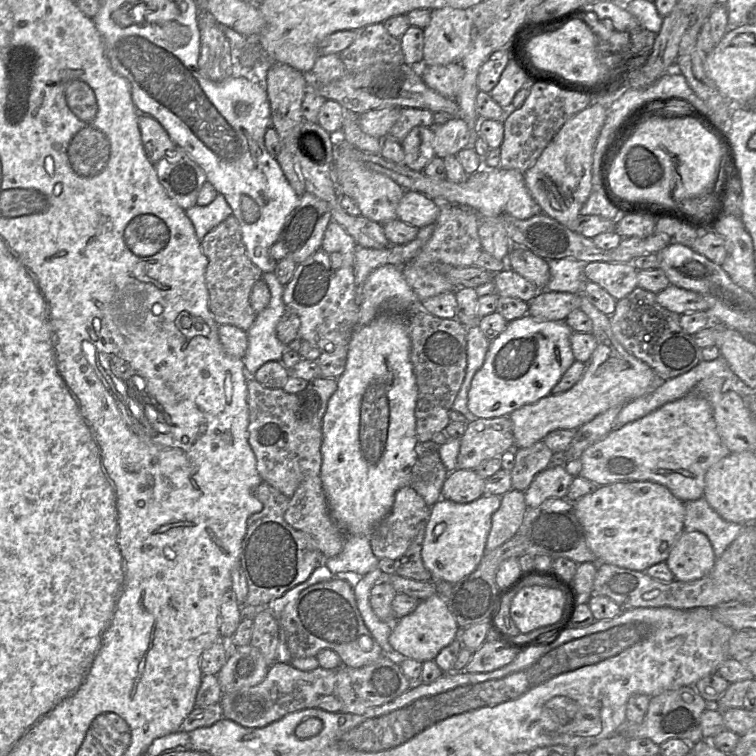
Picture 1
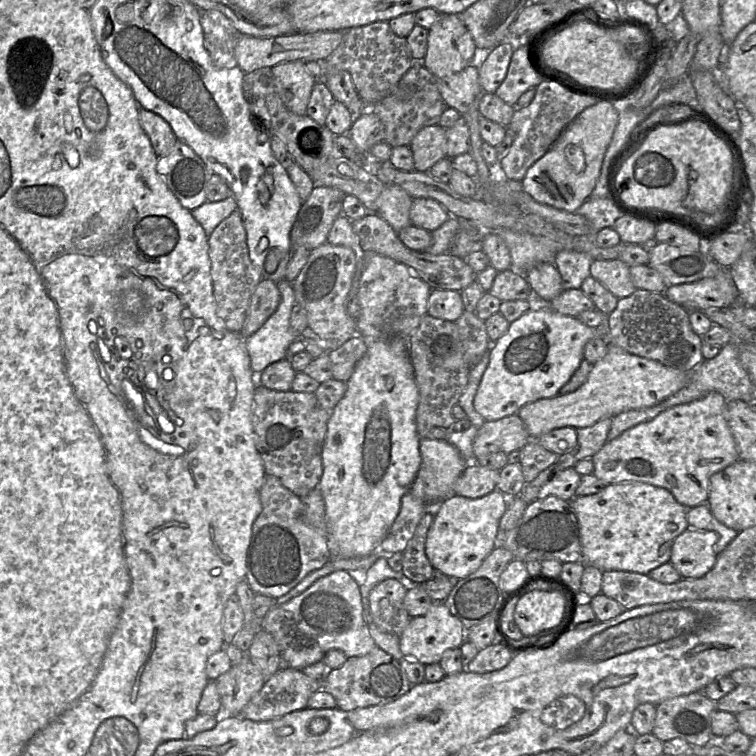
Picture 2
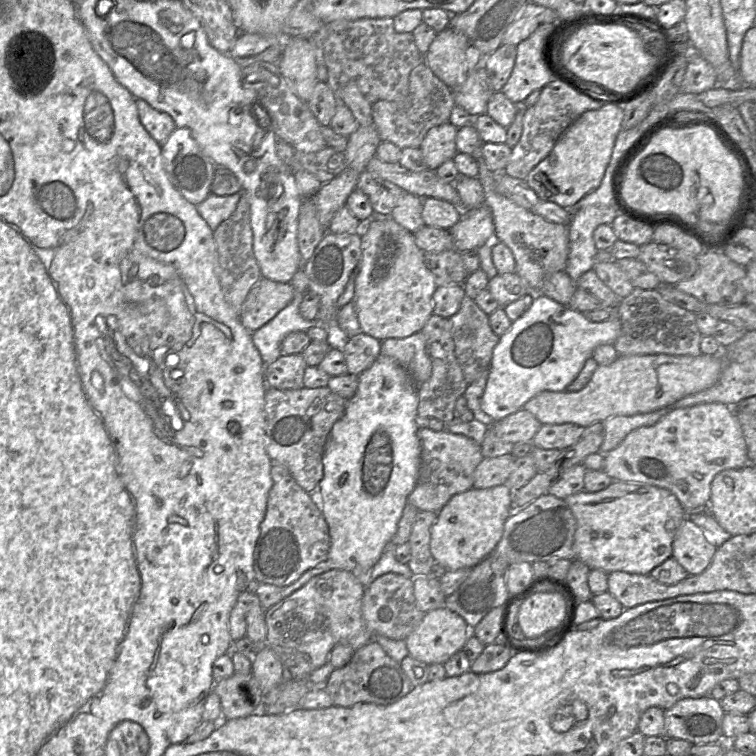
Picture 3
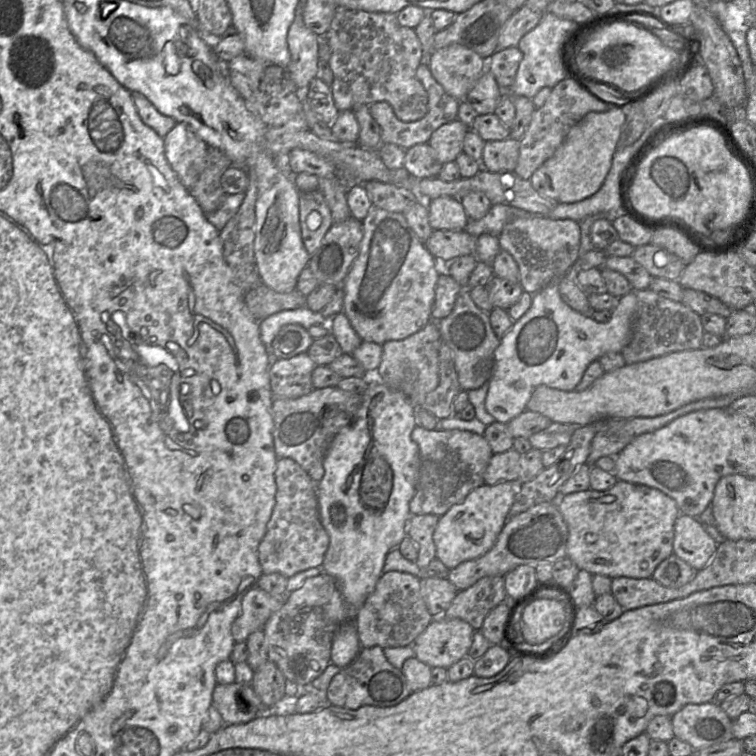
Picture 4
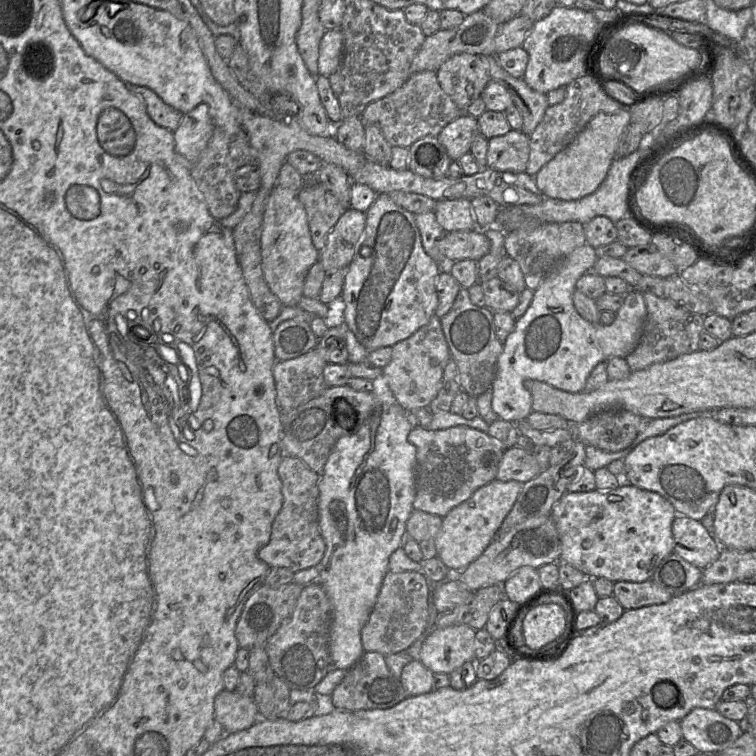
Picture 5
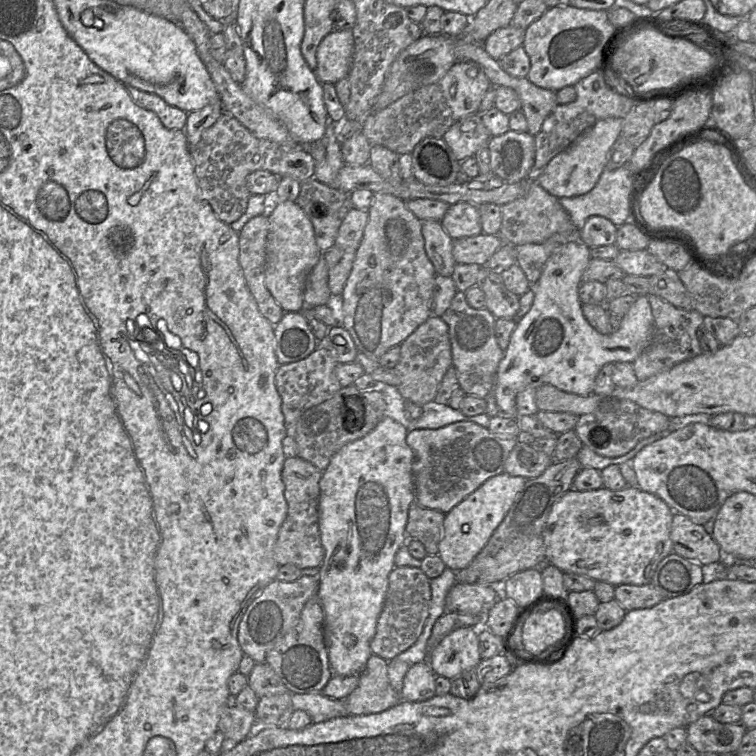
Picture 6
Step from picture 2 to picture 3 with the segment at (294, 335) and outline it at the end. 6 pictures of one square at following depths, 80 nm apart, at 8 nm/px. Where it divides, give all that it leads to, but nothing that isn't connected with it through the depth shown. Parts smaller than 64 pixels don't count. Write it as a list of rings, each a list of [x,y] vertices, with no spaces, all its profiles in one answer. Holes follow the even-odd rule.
[[[294,291],[292,301],[274,318],[260,329],[252,332],[252,340],[265,364],[270,364],[281,356],[281,343],[291,332],[307,332],[310,328],[320,325],[316,320],[303,318],[299,305],[305,293]]]

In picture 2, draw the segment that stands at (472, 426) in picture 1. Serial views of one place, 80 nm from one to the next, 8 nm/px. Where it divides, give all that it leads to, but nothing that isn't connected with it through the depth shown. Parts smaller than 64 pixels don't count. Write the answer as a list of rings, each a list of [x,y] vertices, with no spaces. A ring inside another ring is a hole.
[[[513,414],[495,421],[485,421],[478,428],[476,437],[473,442],[474,458],[485,455],[490,452],[503,451],[506,454],[514,450],[520,450],[530,441],[530,434],[518,414]]]

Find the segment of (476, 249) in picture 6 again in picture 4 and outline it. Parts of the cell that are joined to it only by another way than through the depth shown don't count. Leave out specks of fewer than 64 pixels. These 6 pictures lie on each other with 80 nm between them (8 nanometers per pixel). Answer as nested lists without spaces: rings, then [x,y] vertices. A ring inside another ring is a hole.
[[[433,230],[423,244],[441,265],[447,265],[459,256],[475,255],[477,237],[465,230]]]

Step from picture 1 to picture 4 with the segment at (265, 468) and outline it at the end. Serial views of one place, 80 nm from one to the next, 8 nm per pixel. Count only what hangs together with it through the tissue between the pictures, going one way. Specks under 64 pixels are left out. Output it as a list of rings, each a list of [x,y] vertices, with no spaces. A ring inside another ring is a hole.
[[[337,386],[313,389],[309,394],[294,399],[274,398],[273,444],[277,457],[294,460],[318,483],[324,475],[323,460],[335,435],[354,421],[361,401],[361,394]]]

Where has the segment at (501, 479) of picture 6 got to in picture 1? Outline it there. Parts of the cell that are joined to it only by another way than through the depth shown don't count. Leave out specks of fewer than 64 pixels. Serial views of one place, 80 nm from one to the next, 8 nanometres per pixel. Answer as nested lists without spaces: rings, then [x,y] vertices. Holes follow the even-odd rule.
[[[482,495],[470,503],[440,499],[431,506],[421,550],[423,564],[431,573],[431,581],[446,581],[454,585],[478,567],[485,554],[492,516],[500,504],[501,496]]]

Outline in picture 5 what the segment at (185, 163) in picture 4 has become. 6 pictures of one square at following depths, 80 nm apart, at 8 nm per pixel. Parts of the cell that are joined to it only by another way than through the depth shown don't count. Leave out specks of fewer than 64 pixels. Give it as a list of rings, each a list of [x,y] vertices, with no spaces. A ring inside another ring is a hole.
[[[200,104],[183,115],[178,128],[173,131],[175,149],[193,164],[205,149],[215,126],[206,104]]]

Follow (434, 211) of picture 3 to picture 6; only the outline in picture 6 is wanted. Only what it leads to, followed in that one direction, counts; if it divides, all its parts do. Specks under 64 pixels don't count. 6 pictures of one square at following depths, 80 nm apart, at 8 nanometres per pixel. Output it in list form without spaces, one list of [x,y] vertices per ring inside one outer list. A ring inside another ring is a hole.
[[[467,202],[451,205],[440,223],[453,240],[482,233],[478,206]]]

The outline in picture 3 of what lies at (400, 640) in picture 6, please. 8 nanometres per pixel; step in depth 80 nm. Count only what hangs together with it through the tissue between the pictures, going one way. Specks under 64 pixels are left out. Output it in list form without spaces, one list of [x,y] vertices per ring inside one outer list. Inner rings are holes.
[[[387,573],[369,582],[362,599],[362,616],[372,636],[405,640],[419,625],[425,613],[416,604],[414,581],[396,573]]]

